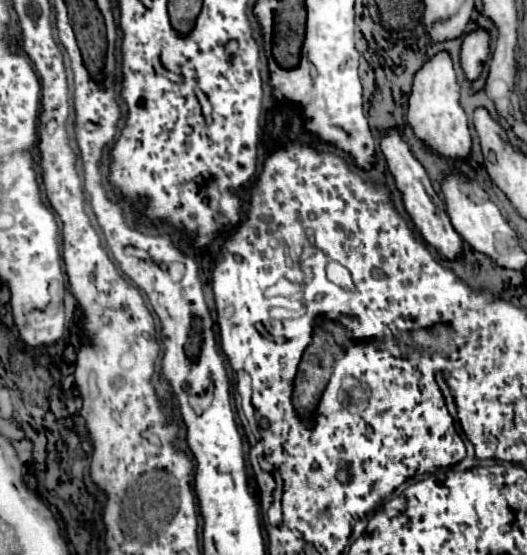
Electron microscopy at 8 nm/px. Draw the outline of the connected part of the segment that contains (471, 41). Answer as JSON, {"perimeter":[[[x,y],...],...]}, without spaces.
{"perimeter":[[[475,28],[473,32],[465,34],[461,48],[461,66],[469,80],[475,80],[481,74],[483,64],[489,58],[489,52],[491,52],[491,32],[487,28]]]}

